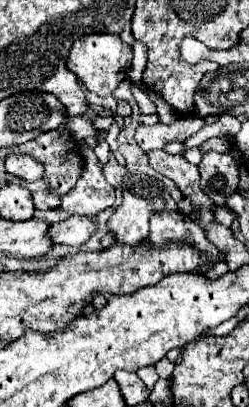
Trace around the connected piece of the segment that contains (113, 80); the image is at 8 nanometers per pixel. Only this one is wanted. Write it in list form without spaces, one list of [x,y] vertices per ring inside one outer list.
[[[90,33],[82,35],[74,41],[70,55],[66,59],[66,65],[76,77],[96,95],[110,95],[118,83],[126,77],[132,65],[132,49],[118,39],[118,35],[106,35],[106,33]]]

